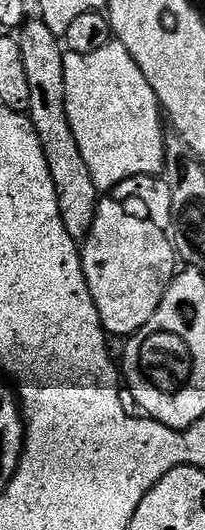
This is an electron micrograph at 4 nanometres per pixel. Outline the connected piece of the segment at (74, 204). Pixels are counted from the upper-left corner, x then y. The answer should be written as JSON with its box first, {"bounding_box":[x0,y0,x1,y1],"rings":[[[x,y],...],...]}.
{"bounding_box":[19,19,100,241],"rings":[[[40,19],[27,20],[19,30],[21,54],[24,58],[24,69],[28,76],[29,110],[28,116],[37,132],[37,137],[44,147],[48,159],[49,173],[58,189],[58,206],[65,230],[74,240],[82,241],[89,236],[92,223],[98,214],[100,190],[92,179],[92,173],[84,162],[76,143],[75,133],[69,123],[66,105],[66,83],[64,79],[64,49],[61,40]]]}

